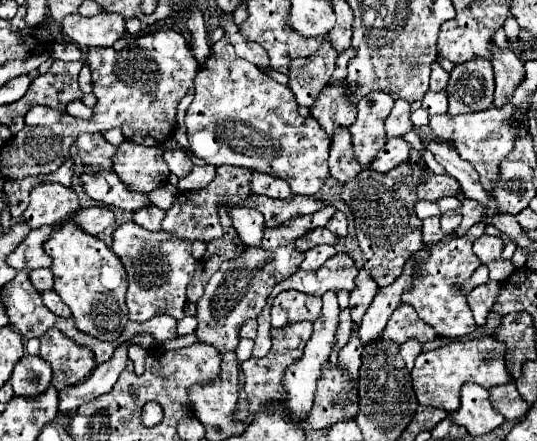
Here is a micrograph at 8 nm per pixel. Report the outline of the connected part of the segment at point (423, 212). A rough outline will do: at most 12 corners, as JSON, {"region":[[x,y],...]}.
{"region":[[418,201],[414,205],[420,219],[438,215],[440,209],[436,203]]}

